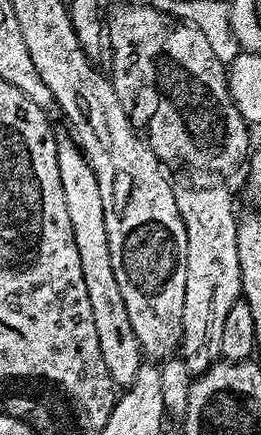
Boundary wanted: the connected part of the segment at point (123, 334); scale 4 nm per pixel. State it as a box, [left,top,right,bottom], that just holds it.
[56,139,144,387]

